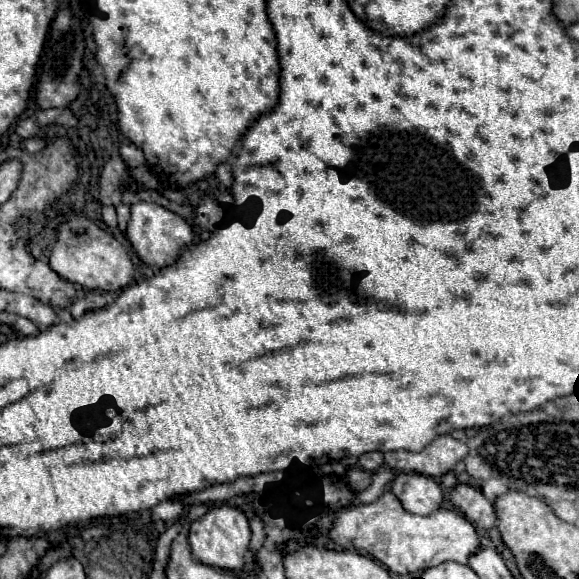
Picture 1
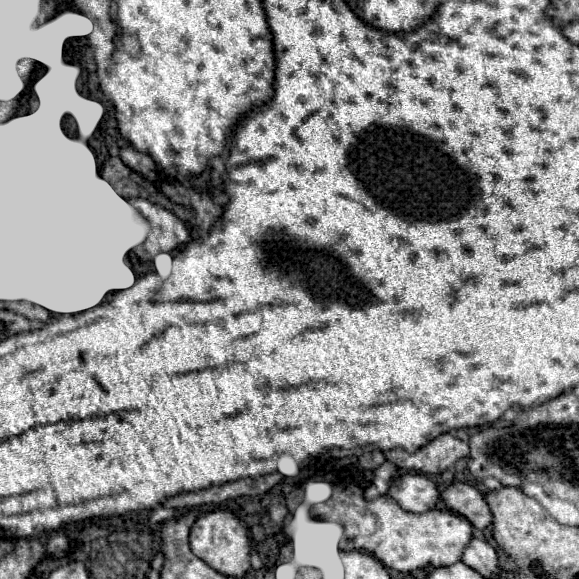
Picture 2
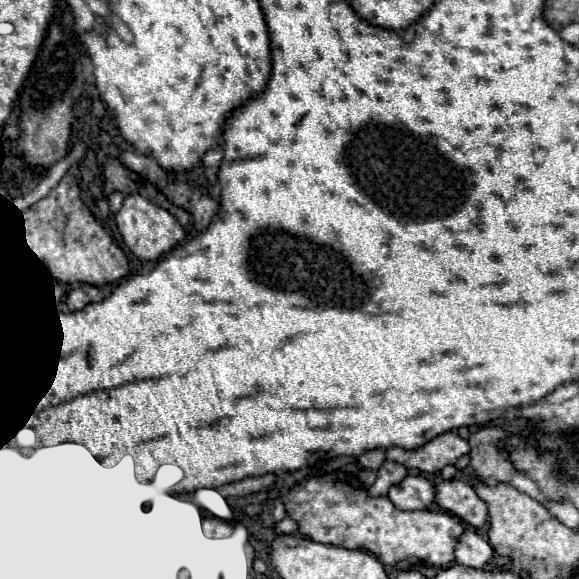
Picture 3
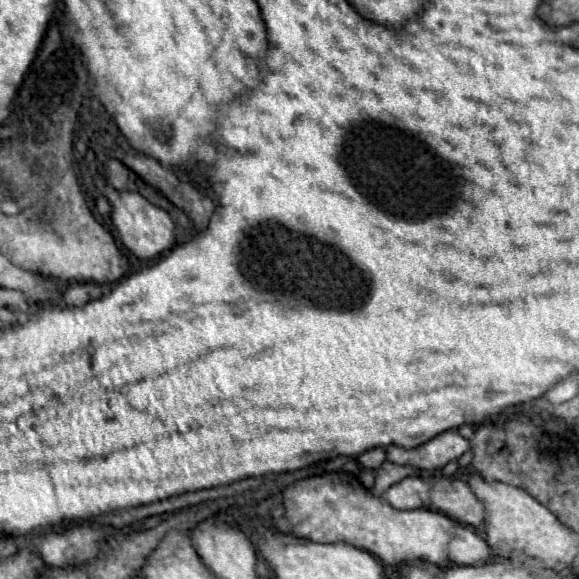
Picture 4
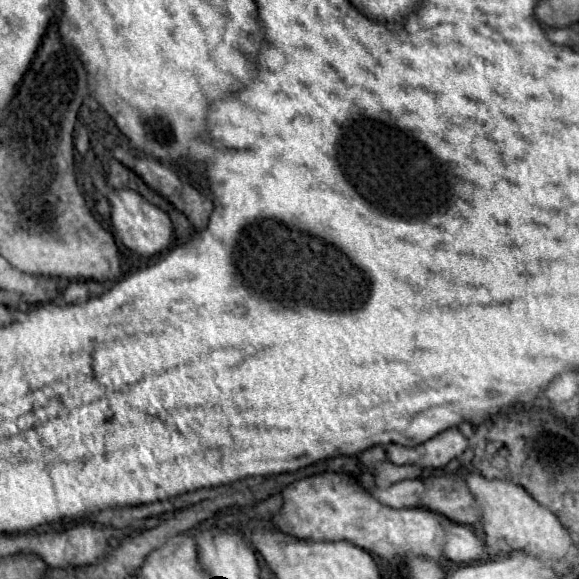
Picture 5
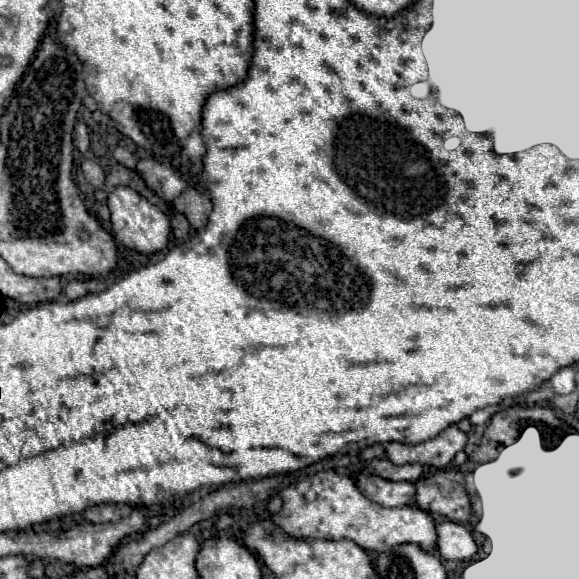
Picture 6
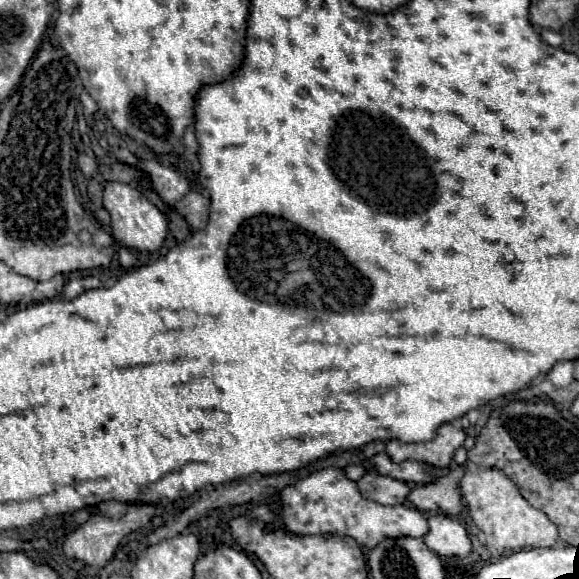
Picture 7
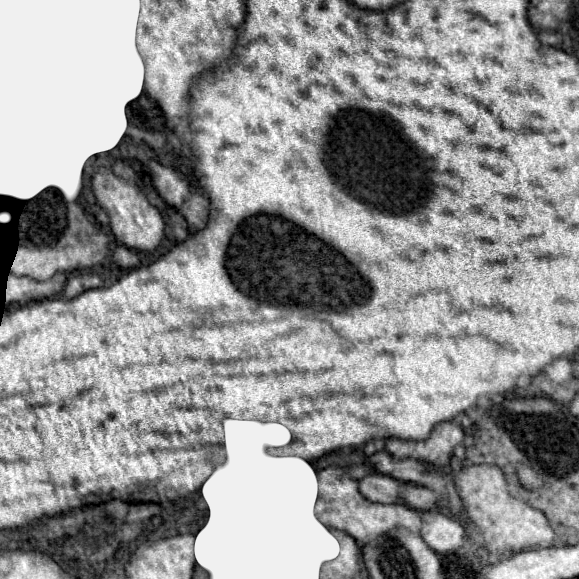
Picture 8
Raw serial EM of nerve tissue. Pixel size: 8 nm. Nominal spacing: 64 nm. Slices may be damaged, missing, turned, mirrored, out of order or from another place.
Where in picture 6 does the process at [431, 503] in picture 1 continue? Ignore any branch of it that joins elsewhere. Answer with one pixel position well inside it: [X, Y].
[388, 494]

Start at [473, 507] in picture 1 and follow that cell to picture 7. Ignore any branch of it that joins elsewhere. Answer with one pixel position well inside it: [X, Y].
[443, 497]

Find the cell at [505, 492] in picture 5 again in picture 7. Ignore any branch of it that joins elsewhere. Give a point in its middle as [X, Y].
[496, 506]

